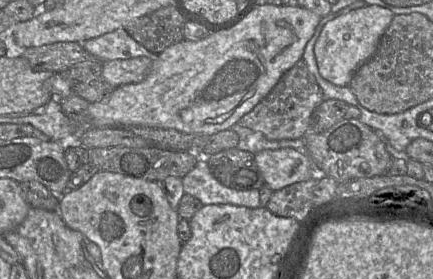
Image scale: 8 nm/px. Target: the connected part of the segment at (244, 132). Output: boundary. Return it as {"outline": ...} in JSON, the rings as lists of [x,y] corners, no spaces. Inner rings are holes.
{"outline":[[[234,124],[230,129],[238,134],[239,141],[237,147],[240,150],[256,154],[266,149],[294,148],[302,153],[307,153],[304,139],[295,140],[268,140],[260,132],[255,132],[250,128]]]}

